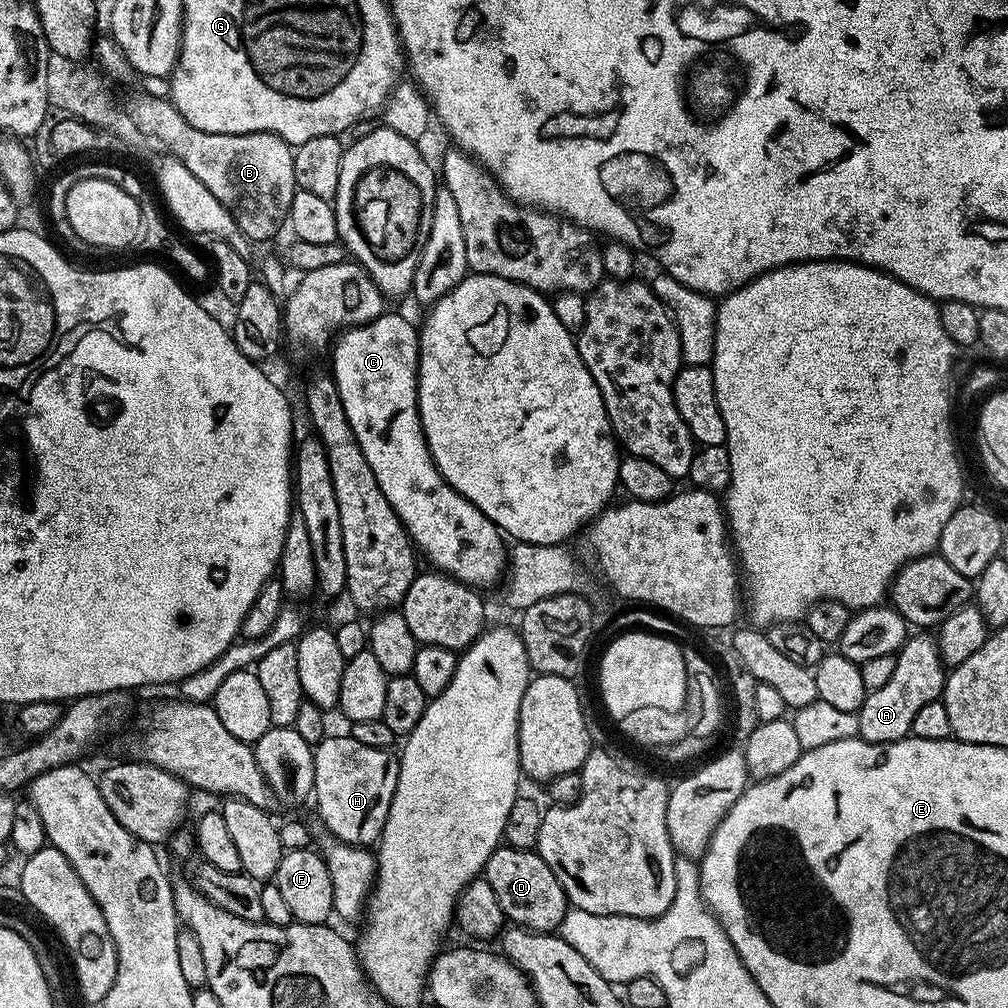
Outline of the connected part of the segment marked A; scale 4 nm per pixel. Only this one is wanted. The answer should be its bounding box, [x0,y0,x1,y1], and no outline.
[858,635,946,744]

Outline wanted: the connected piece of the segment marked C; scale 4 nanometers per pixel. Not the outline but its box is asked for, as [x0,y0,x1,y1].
[330,310,510,590]

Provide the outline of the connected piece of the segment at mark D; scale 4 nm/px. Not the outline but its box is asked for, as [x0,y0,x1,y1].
[482,846,570,933]

